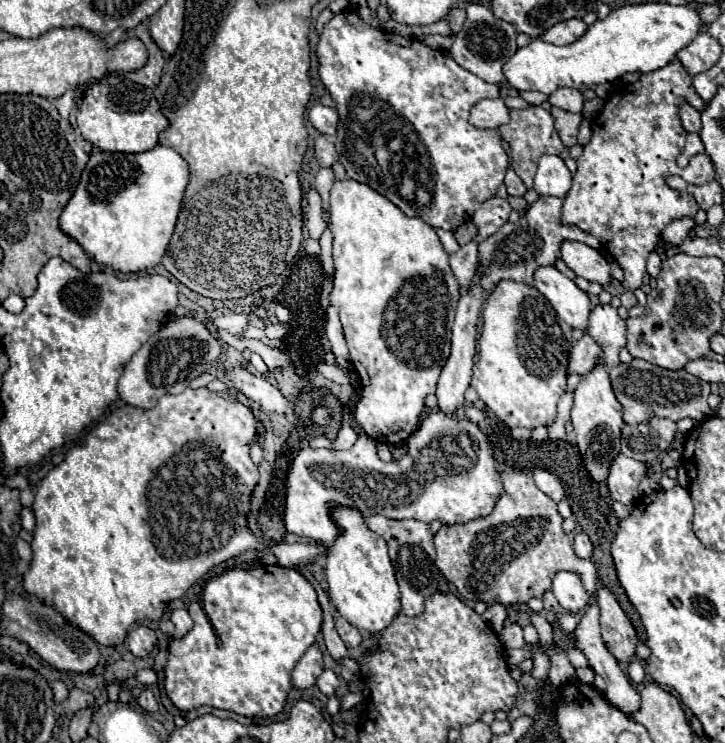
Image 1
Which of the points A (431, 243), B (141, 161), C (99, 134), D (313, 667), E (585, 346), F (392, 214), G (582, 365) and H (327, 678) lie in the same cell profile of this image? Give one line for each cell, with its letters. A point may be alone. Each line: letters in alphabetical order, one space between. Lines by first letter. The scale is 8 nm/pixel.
A F
B
C
D
E G
H

